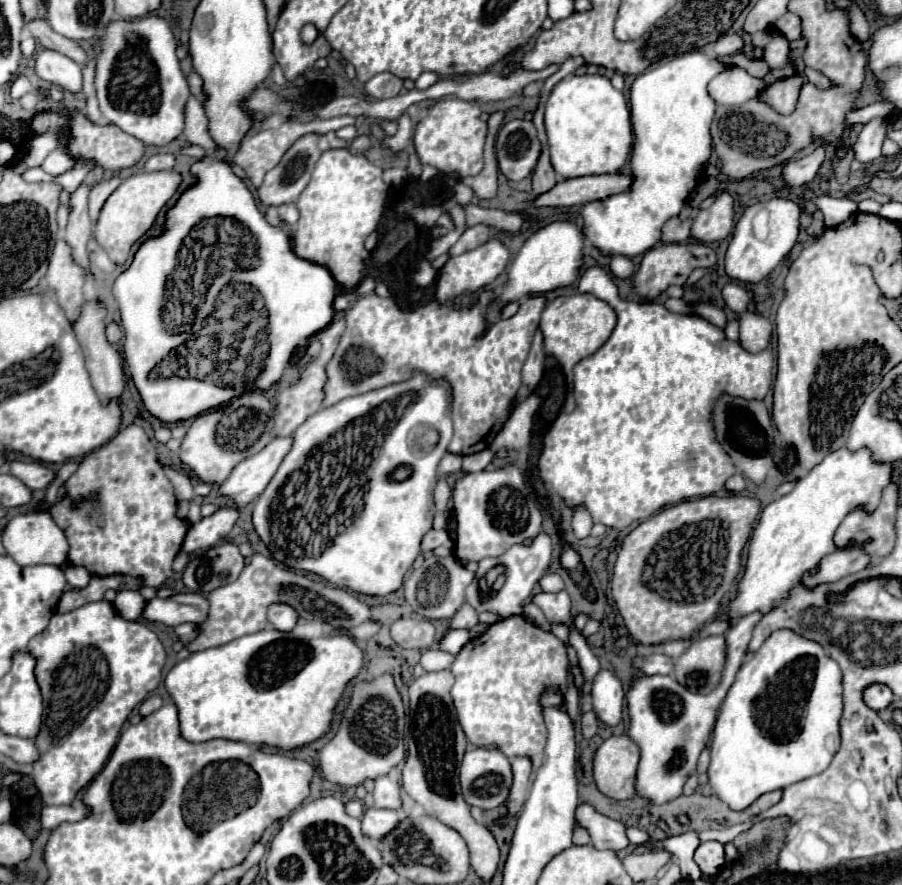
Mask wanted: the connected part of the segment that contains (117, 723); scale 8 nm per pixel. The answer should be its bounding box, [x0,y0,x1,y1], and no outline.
[27,601,165,805]

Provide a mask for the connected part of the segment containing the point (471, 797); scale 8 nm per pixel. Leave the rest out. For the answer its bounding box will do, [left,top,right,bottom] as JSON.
[461,747,513,809]

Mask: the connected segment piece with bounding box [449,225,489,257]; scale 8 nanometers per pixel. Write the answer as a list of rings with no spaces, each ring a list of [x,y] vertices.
[[[487,225],[469,227],[469,229],[459,237],[459,241],[449,249],[449,255],[455,257],[455,255],[461,255],[461,253],[465,253],[465,251],[471,251],[471,249],[483,245],[487,239],[489,239],[489,227],[487,227]]]

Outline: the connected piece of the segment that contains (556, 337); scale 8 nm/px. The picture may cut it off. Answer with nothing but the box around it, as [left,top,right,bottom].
[539,293,615,379]

